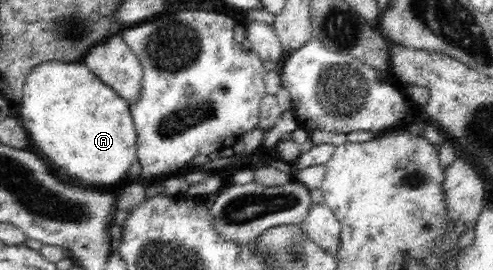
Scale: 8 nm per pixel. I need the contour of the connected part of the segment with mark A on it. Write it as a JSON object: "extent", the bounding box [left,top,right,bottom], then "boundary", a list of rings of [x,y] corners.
{"extent":[19,60,137,189],"boundary":[[[52,60],[38,64],[26,77],[22,93],[22,99],[19,101],[19,118],[25,127],[25,131],[28,133],[31,145],[37,145],[42,150],[43,155],[49,157],[51,163],[59,168],[63,168],[67,175],[77,177],[79,182],[90,187],[93,187],[93,184],[103,184],[103,189],[107,189],[105,186],[109,186],[109,184],[119,184],[121,186],[121,184],[127,182],[127,174],[133,163],[137,161],[137,132],[135,131],[132,114],[130,113],[130,104],[118,96],[112,88],[103,84],[103,81],[97,78],[83,62],[67,63]]]}

